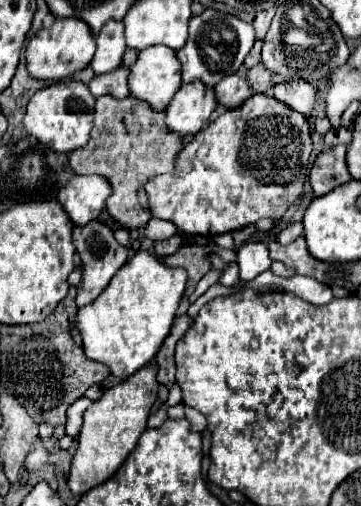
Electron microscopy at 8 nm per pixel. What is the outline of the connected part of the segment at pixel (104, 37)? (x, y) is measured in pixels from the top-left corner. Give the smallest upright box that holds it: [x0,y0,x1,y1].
[91,22,125,74]

